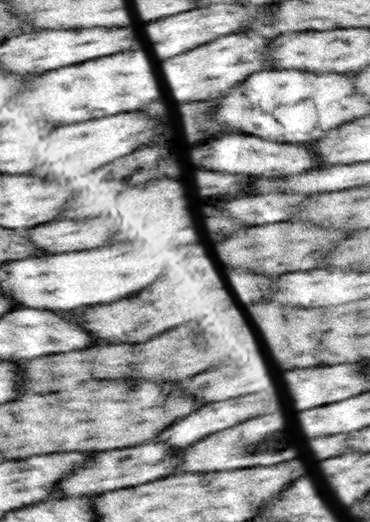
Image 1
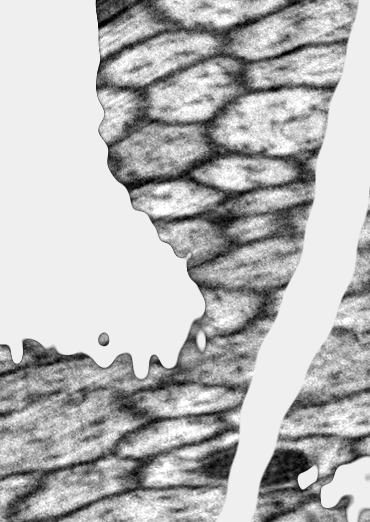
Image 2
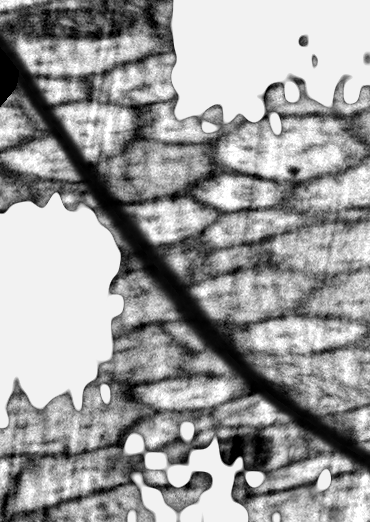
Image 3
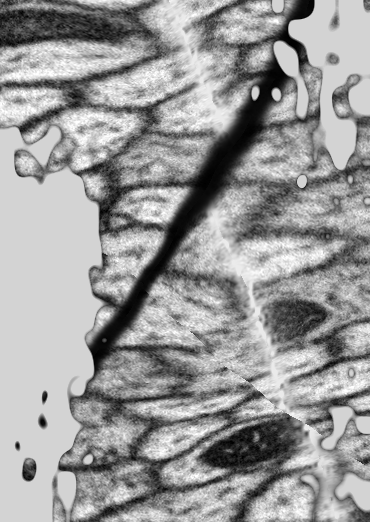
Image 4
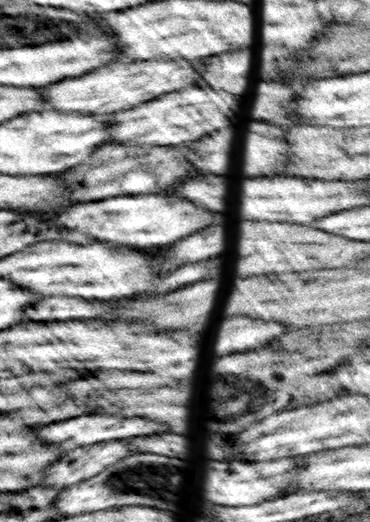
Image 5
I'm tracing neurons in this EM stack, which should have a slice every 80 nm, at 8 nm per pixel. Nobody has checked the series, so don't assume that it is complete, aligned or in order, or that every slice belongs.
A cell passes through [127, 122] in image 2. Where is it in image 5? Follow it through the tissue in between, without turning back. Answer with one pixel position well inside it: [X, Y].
[45, 144]

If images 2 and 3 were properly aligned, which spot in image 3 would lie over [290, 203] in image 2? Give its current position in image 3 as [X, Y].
[301, 230]

